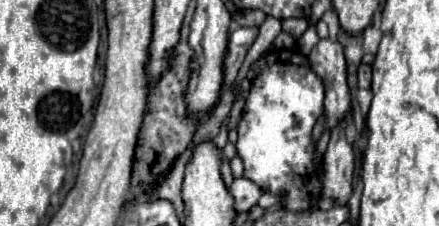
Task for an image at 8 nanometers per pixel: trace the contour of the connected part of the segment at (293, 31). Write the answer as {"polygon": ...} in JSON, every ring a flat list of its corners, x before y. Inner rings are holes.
{"polygon":[[288,18,288,20,282,20,282,30,288,32,292,38,300,38,308,28,308,20,306,18]]}

